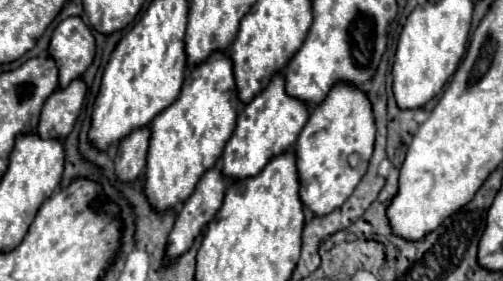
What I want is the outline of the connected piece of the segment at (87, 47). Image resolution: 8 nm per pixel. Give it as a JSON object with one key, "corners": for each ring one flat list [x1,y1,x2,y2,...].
{"corners":[[80,17,64,19,52,33,48,53,58,67,58,87,68,87,90,67,94,59,94,37]]}

